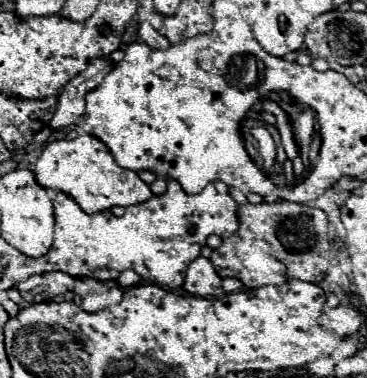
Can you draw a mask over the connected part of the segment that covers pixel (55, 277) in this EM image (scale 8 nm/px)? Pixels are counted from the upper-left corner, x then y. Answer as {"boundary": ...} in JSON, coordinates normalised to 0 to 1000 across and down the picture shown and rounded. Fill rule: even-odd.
{"boundary":[[[131,720],[131,725],[109,725],[109,730],[87,730],[65,746],[49,751],[49,767],[87,767],[98,757],[120,757],[136,783],[169,783],[185,767],[196,767],[196,735],[169,725],[169,720]]]}

